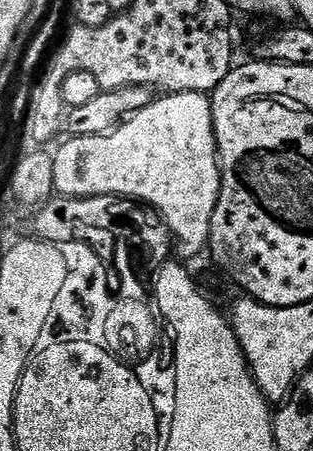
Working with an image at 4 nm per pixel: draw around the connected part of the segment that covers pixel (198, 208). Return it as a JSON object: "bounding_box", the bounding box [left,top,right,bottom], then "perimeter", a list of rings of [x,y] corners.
{"bounding_box":[52,92,221,259],"perimeter":[[[169,92],[108,134],[68,140],[52,151],[55,191],[60,197],[116,195],[136,200],[155,209],[168,223],[182,259],[193,258],[208,247],[211,216],[221,191],[221,163],[217,161],[213,103],[206,95]]]}

